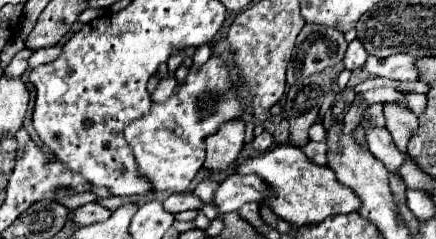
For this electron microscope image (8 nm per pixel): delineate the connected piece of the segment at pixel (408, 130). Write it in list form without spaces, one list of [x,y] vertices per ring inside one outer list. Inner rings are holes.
[[[397,103],[383,104],[386,128],[391,133],[398,149],[406,153],[407,145],[413,130],[418,129],[417,116],[408,108],[400,107]]]

